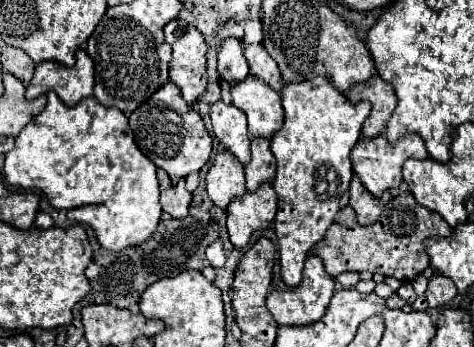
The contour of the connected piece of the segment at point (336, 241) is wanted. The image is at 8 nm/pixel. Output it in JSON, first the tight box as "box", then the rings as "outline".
{"box":[310,194,454,282],"outline":[[[400,194],[386,204],[380,222],[374,226],[360,226],[350,204],[344,206],[334,216],[334,226],[330,226],[326,238],[322,238],[322,242],[314,246],[310,254],[320,256],[326,272],[330,274],[378,272],[384,276],[392,276],[400,282],[412,282],[430,266],[428,254],[424,250],[424,240],[432,236],[448,238],[452,234],[454,234],[452,226],[448,226],[448,222],[444,222],[440,214],[414,202],[412,194]]]}

